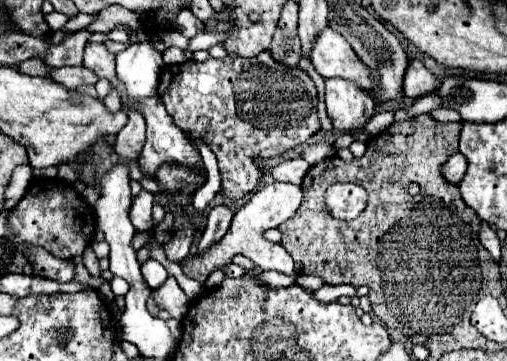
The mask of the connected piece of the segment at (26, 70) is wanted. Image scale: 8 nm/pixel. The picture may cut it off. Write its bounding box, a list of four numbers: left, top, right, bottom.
[19,58,52,76]

